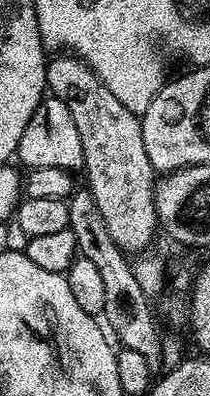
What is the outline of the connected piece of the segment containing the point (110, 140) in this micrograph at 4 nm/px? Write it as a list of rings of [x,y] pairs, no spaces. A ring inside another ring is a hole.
[[[70,53],[56,56],[47,60],[47,91],[73,113],[73,125],[77,125],[77,134],[81,136],[82,170],[87,171],[86,186],[97,205],[97,213],[116,247],[124,253],[144,252],[151,238],[157,235],[152,195],[157,172],[149,161],[149,153],[145,153],[140,116],[125,109],[87,64]],[[110,191],[119,196],[110,195]]]

